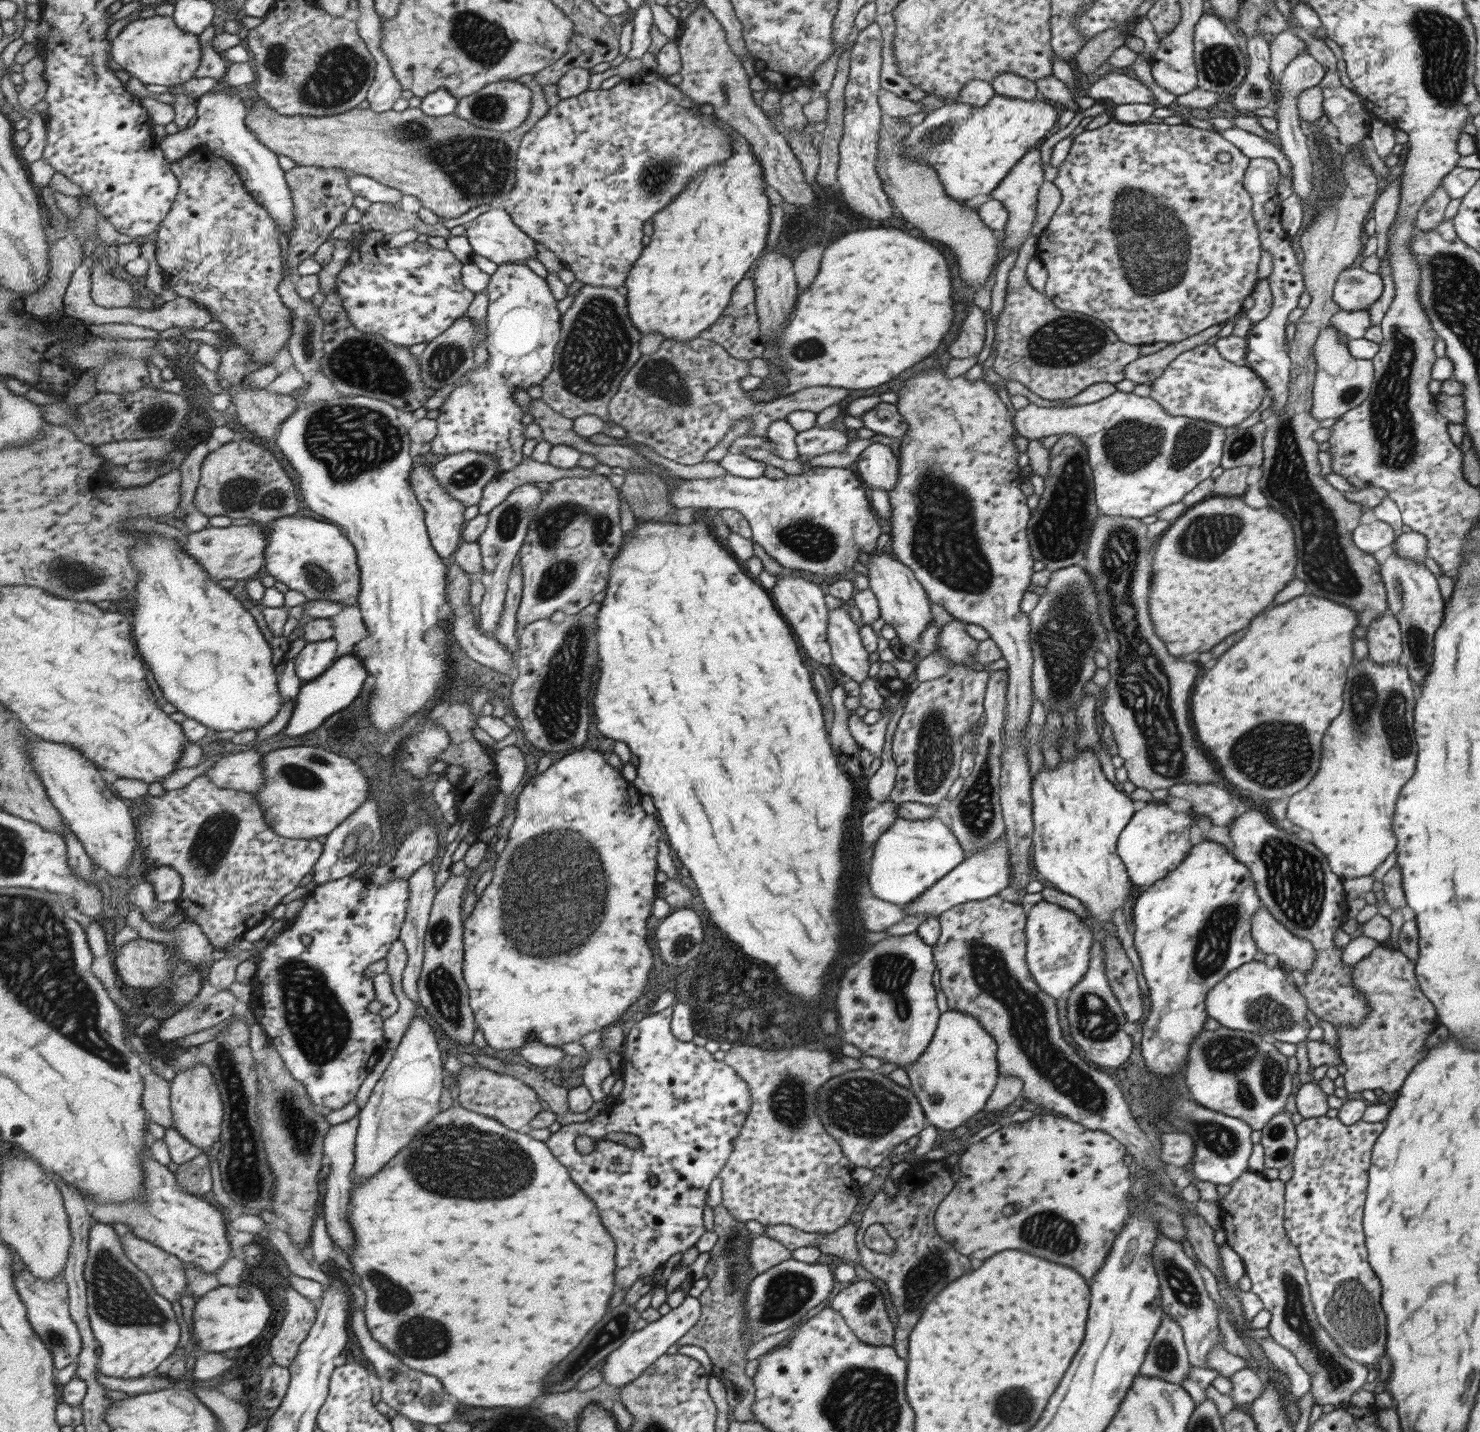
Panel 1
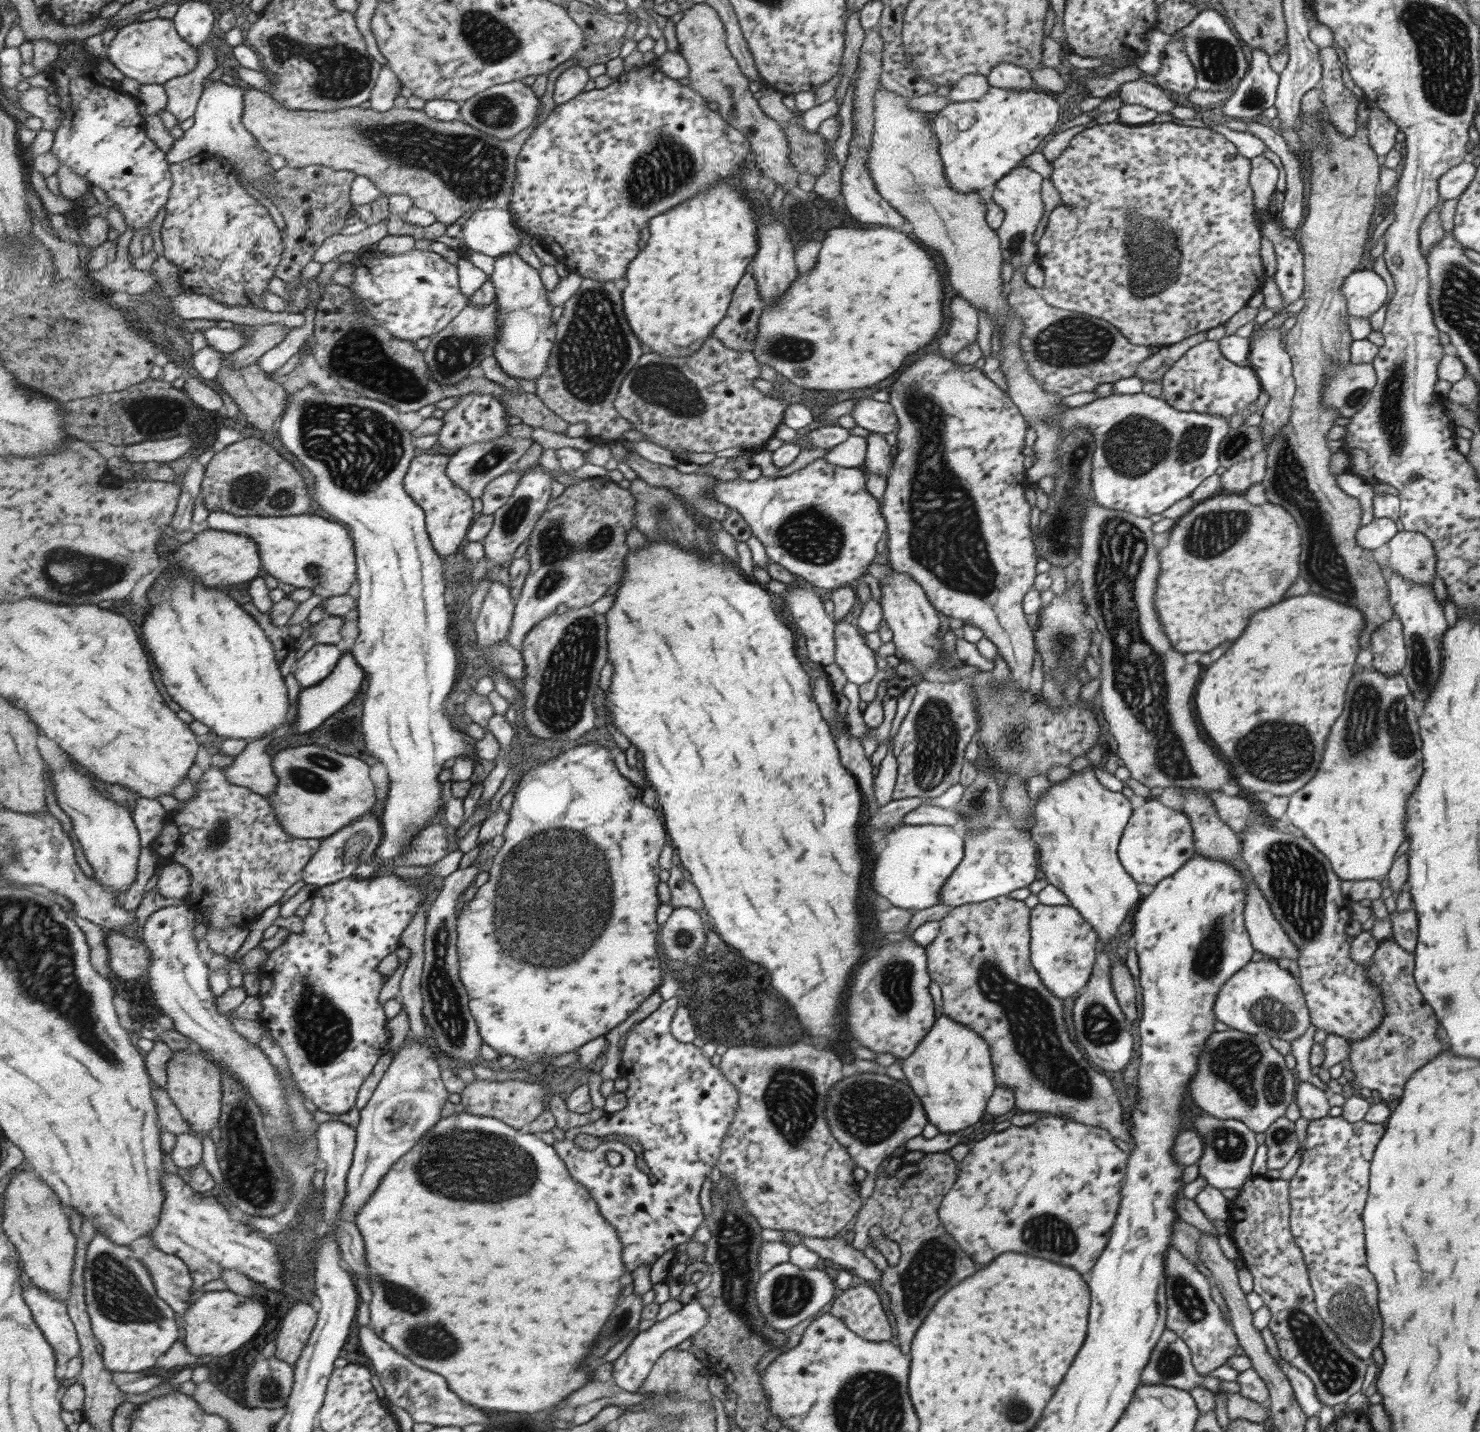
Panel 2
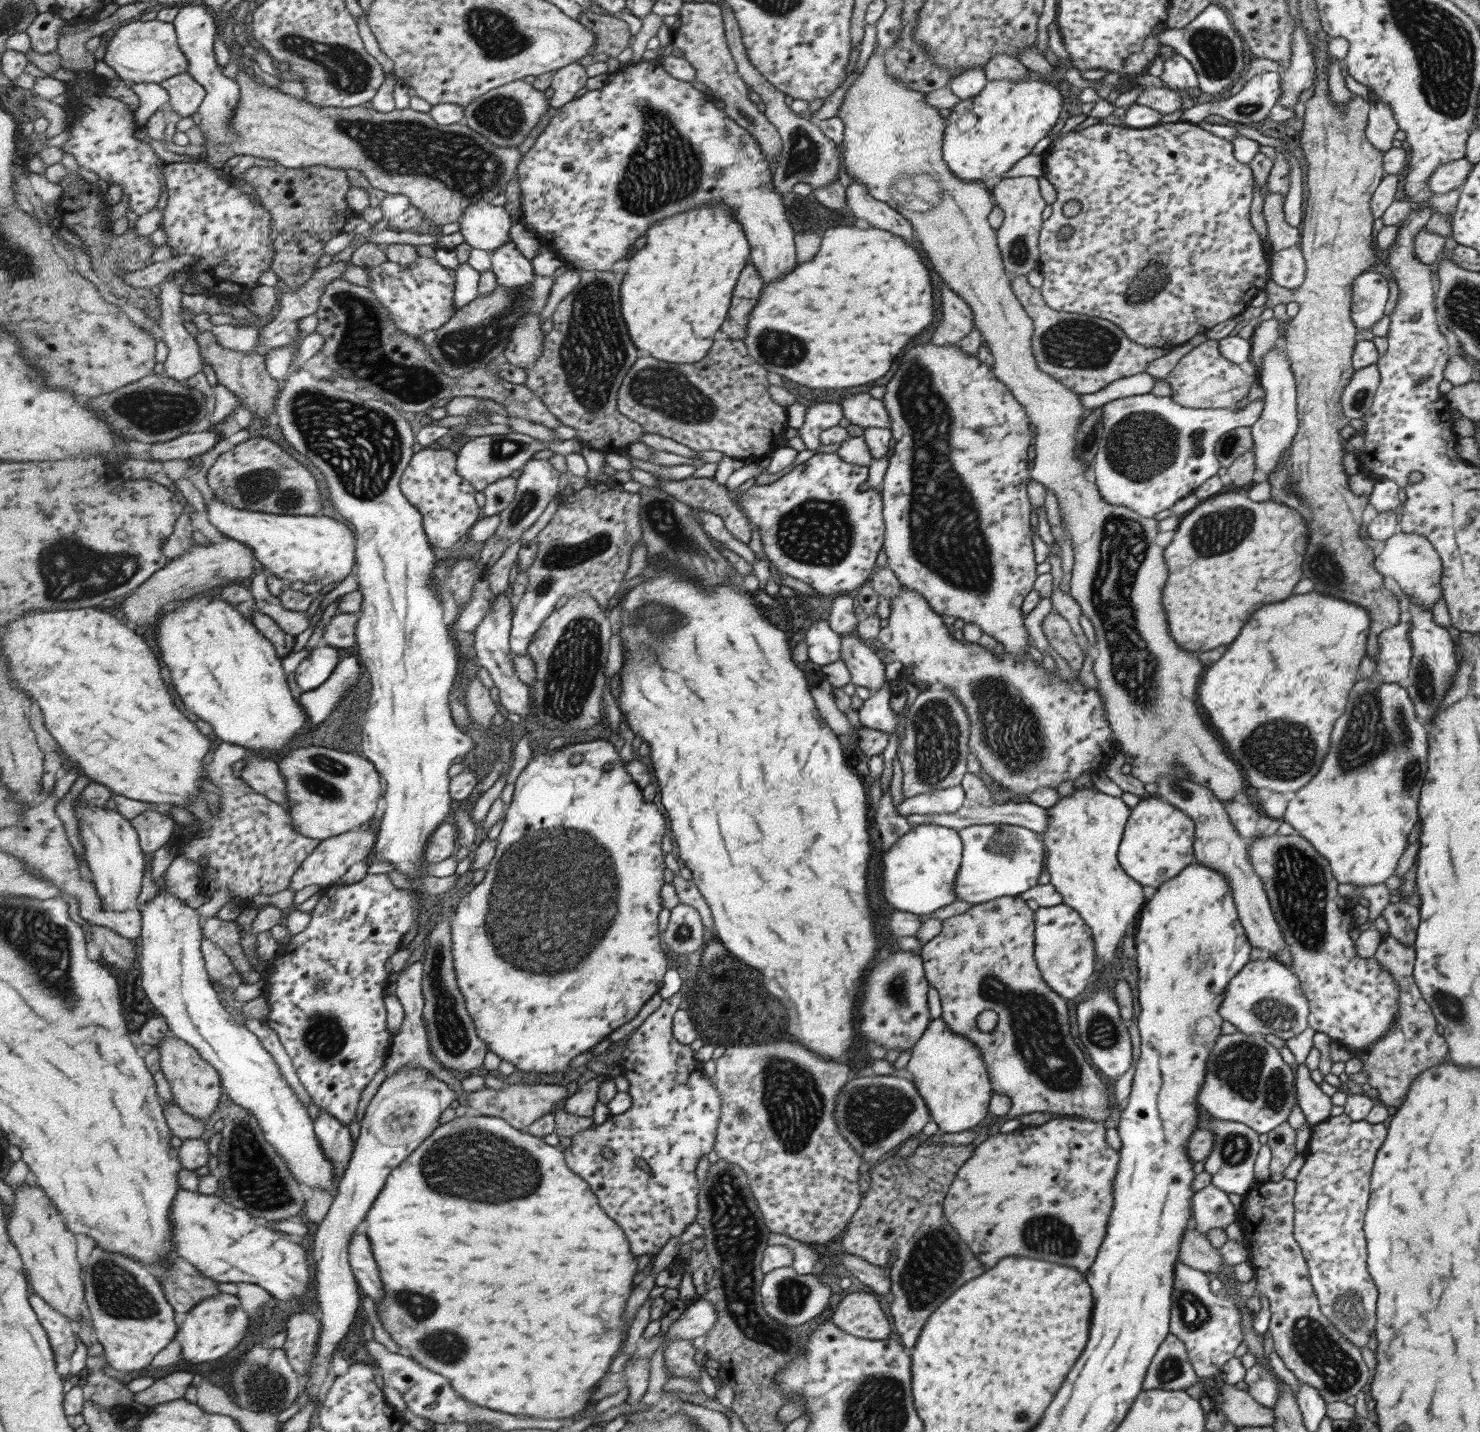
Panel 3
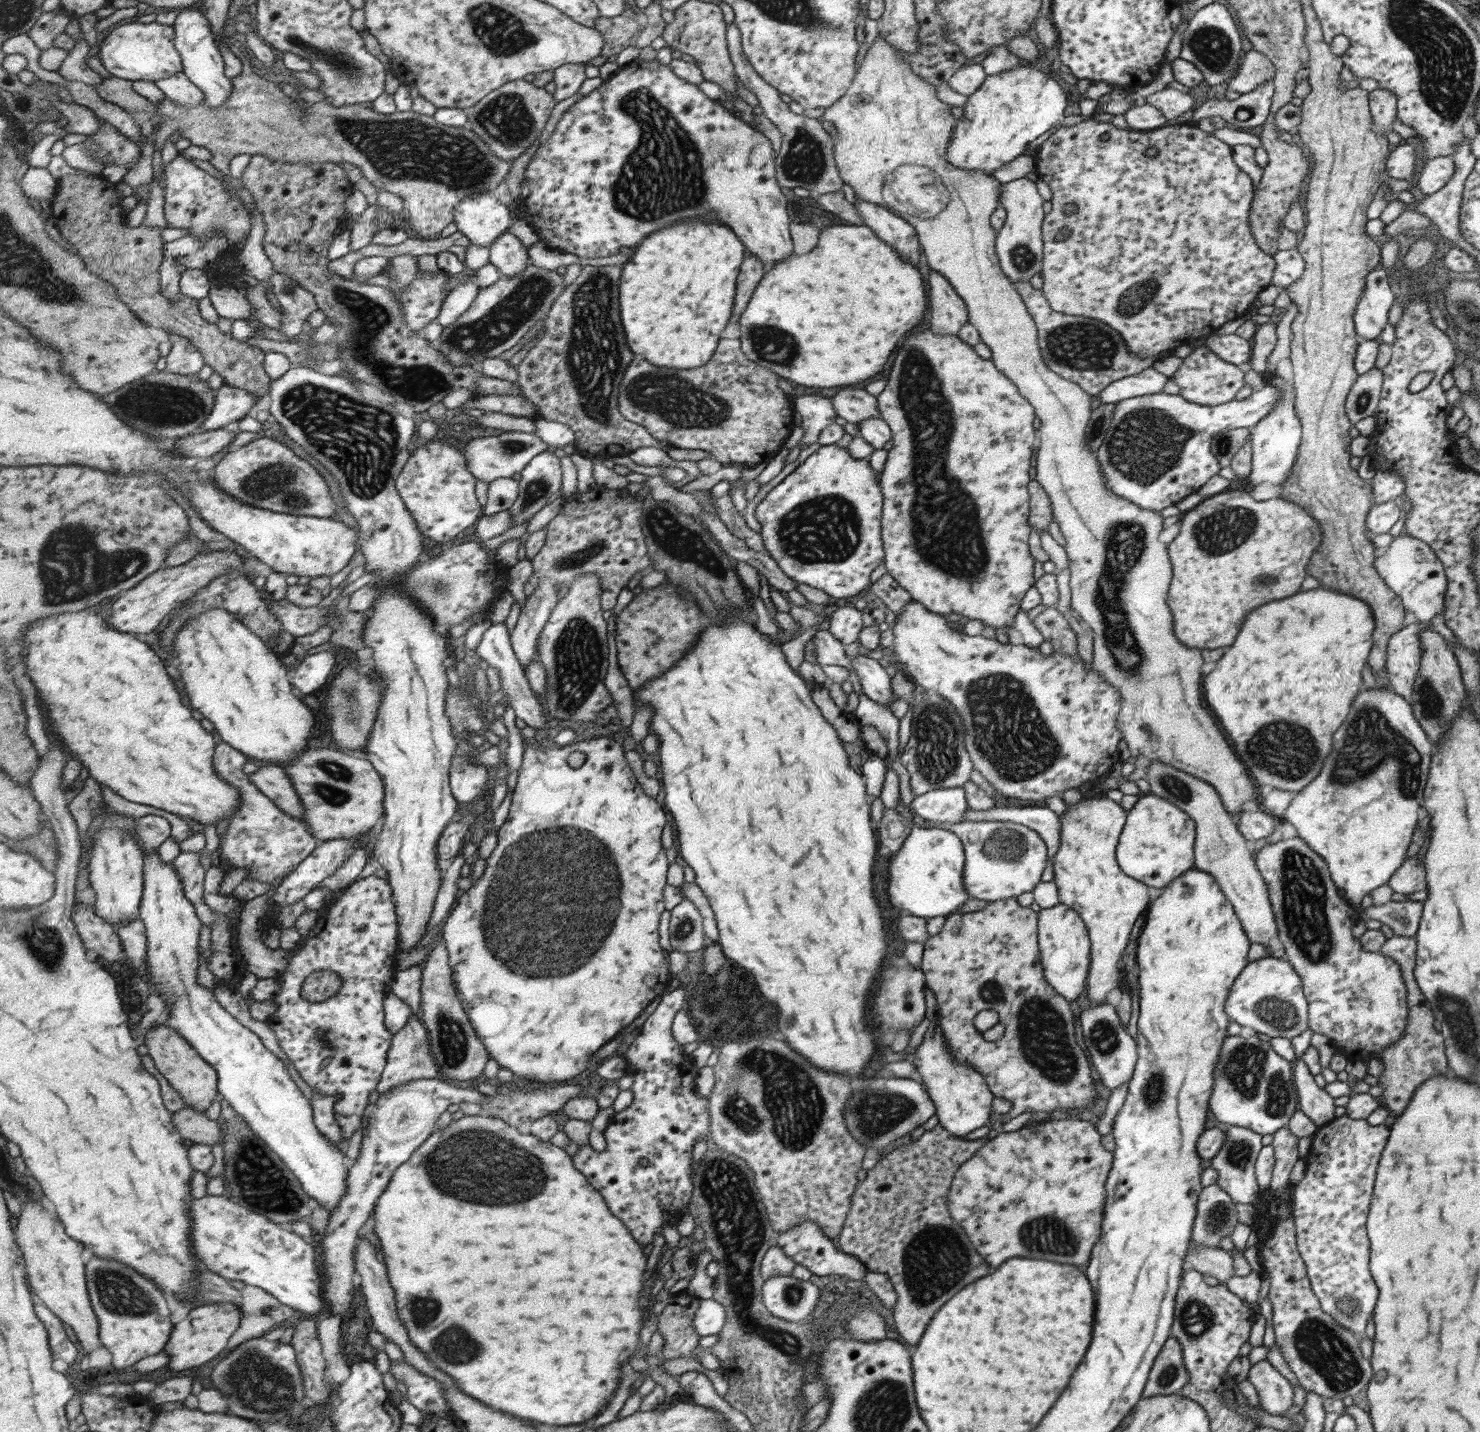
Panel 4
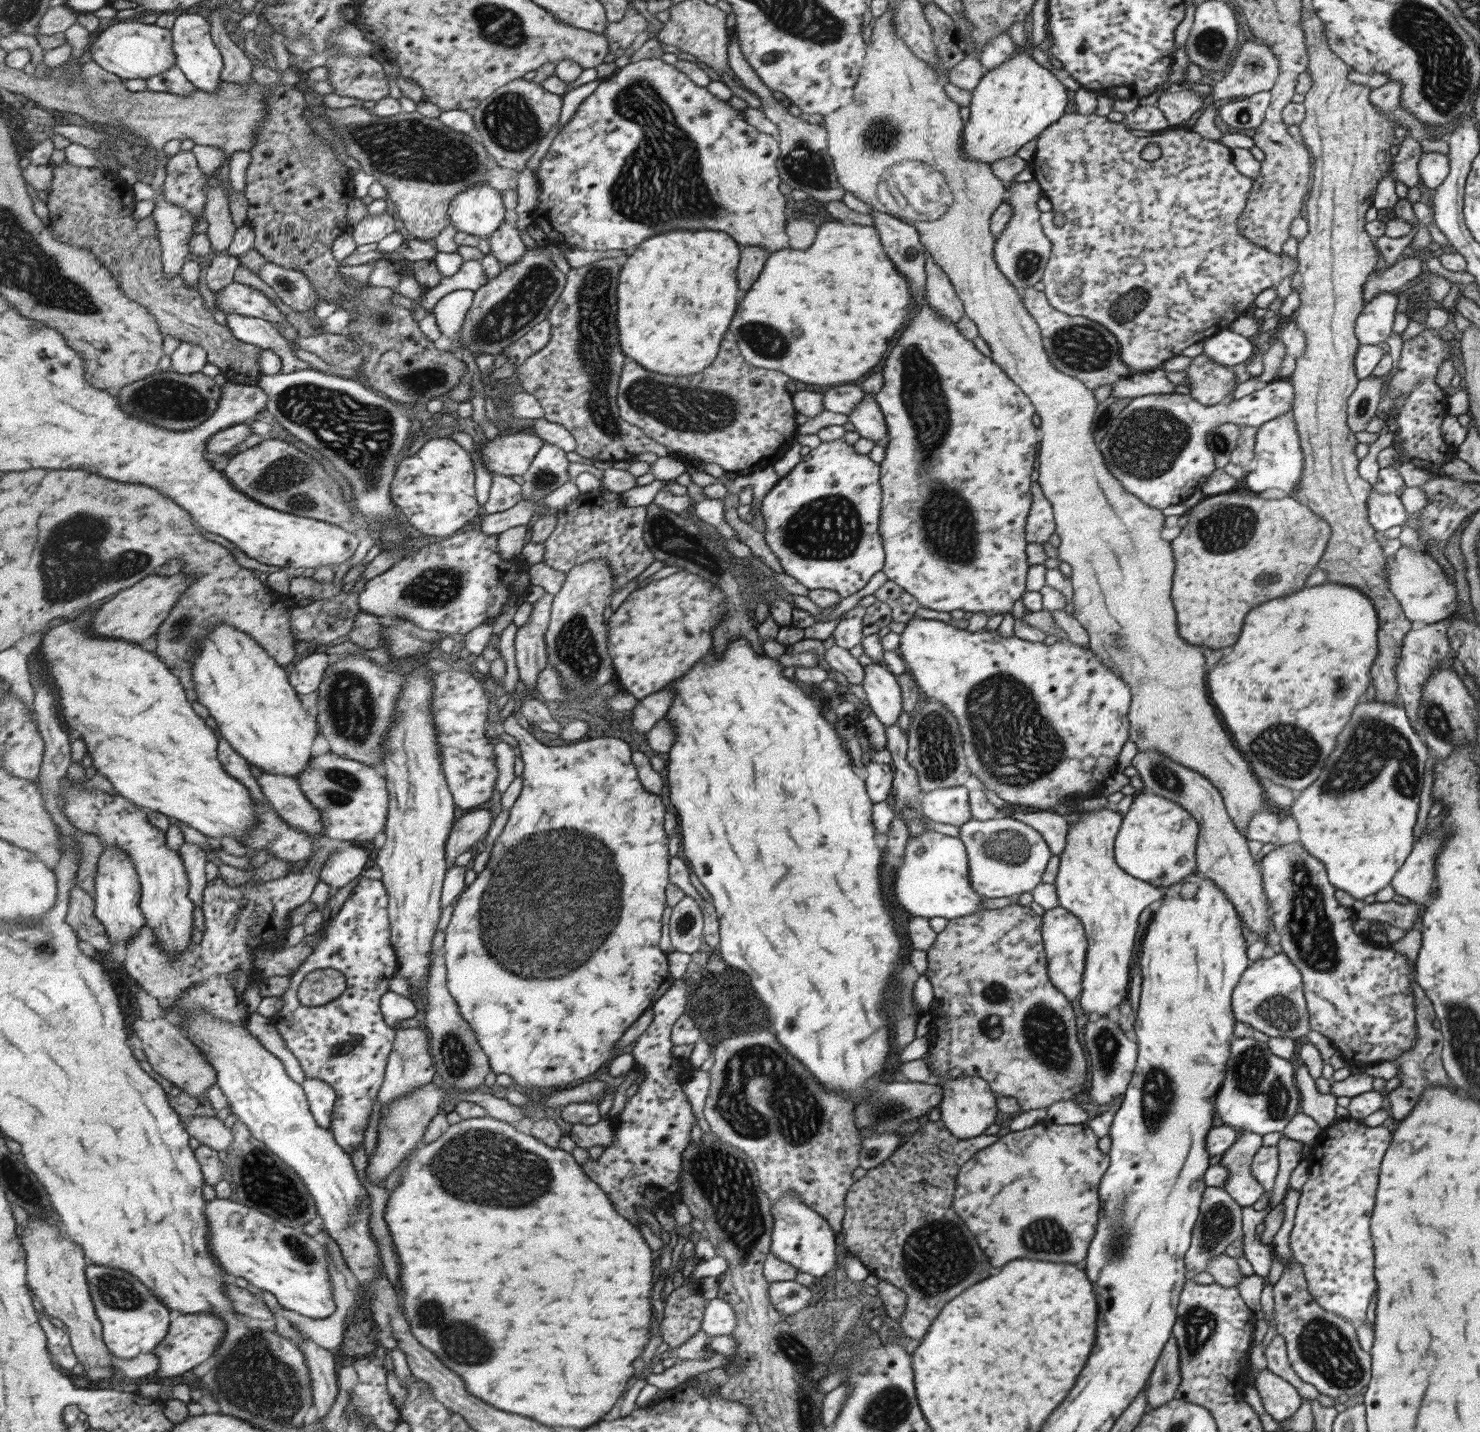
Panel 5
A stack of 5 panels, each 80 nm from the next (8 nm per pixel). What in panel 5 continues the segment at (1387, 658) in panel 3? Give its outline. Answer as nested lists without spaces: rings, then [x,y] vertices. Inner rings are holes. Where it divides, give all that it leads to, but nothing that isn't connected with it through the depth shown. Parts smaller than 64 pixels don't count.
[[[1445,618],[1433,624],[1412,625],[1403,636],[1403,644],[1401,644],[1401,650],[1398,652],[1398,659],[1394,666],[1395,682],[1397,683],[1396,702],[1405,709],[1413,728],[1416,721],[1417,705],[1420,703],[1421,687],[1425,679],[1435,667],[1445,665],[1452,669],[1452,661],[1449,657],[1451,648],[1446,634],[1449,623],[1450,620]]]

